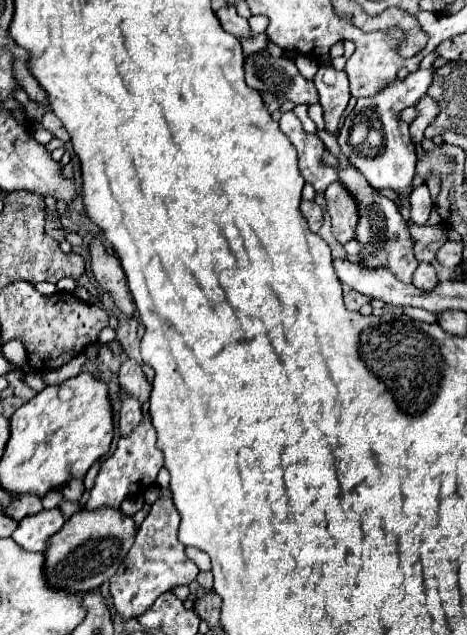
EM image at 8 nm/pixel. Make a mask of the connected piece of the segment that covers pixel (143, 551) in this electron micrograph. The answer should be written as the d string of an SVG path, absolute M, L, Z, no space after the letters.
M161 497L159 501L153 503L149 515L139 527L131 551L119 565L115 577L111 577L111 595L115 601L115 609L117 613L121 613L123 619L139 617L153 605L153 601L161 593L195 581L199 569L191 559L187 559L185 545L177 539L177 529L179 529L179 513L171 499Z

